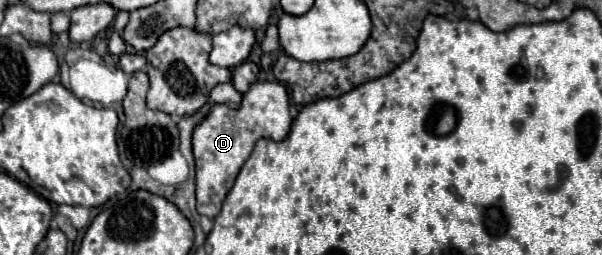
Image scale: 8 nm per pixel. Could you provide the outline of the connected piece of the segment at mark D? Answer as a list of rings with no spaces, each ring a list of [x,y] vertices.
[[[254,83],[248,93],[244,93],[242,105],[230,109],[226,105],[214,105],[210,115],[194,131],[194,159],[196,159],[196,199],[198,213],[214,219],[220,213],[222,201],[228,195],[234,179],[250,157],[254,143],[262,137],[272,141],[282,141],[290,133],[292,115],[288,91],[282,83]]]

